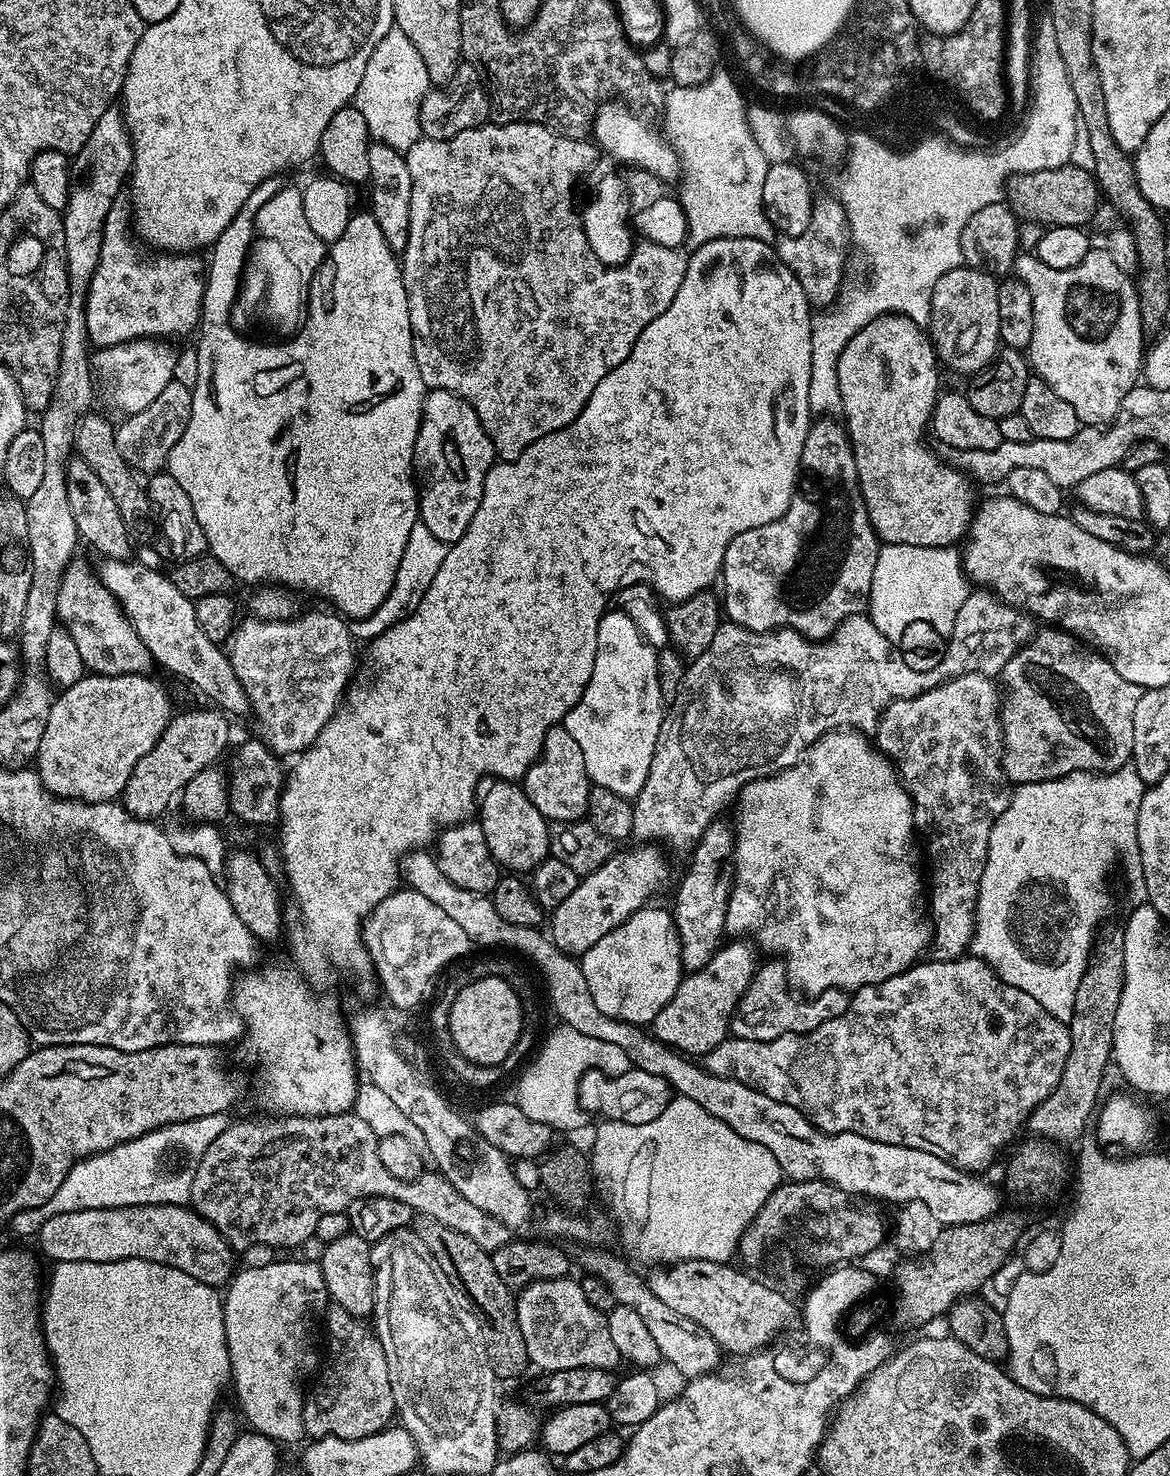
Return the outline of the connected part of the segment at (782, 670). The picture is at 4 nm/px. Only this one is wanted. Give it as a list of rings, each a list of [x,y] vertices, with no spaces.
[[[991,590],[969,591],[966,602],[962,602],[962,610],[958,610],[958,618],[954,622],[952,635],[947,637],[948,645],[942,662],[938,662],[938,666],[934,666],[934,670],[926,670],[925,672],[910,670],[910,666],[906,666],[906,658],[902,658],[899,647],[888,641],[886,635],[878,630],[876,623],[864,614],[851,616],[843,620],[836,627],[836,631],[823,642],[813,642],[807,636],[803,636],[801,632],[795,632],[792,628],[778,628],[775,632],[755,632],[731,622],[721,623],[718,634],[714,634],[714,639],[710,641],[710,646],[706,646],[706,650],[702,650],[699,658],[691,661],[685,667],[680,691],[667,705],[664,721],[658,734],[658,742],[654,746],[654,762],[650,762],[650,774],[646,774],[646,786],[642,786],[642,790],[634,797],[632,806],[634,810],[634,830],[632,836],[635,839],[638,838],[637,841],[640,842],[659,842],[669,849],[672,847],[676,852],[691,853],[692,849],[696,847],[696,841],[702,838],[702,834],[712,825],[713,820],[717,819],[719,812],[716,811],[728,799],[731,801],[740,789],[745,788],[750,782],[761,780],[763,776],[774,776],[777,772],[794,766],[804,757],[804,753],[807,752],[809,746],[815,740],[825,736],[826,733],[848,729],[872,734],[875,733],[876,726],[880,723],[880,715],[896,700],[914,698],[918,694],[922,694],[939,684],[945,684],[947,680],[953,680],[955,676],[961,676],[962,674],[978,672],[983,676],[999,677],[1004,671],[1006,662],[1010,662],[1010,658],[1014,658],[1017,650],[1032,639],[1034,635],[1032,623],[1034,623],[1033,617],[1027,611],[1013,608],[1007,601],[997,596],[995,592]]]

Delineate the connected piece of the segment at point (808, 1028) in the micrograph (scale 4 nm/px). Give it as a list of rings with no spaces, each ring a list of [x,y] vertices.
[[[772,960],[770,964],[761,963],[757,967],[755,976],[746,994],[738,1002],[736,1013],[732,1015],[731,1035],[738,1040],[773,1040],[779,1036],[786,1036],[789,1032],[813,1032],[818,1026],[822,1026],[822,1022],[830,1022],[830,1018],[838,1018],[842,1014],[846,1014],[850,1003],[850,996],[845,989],[831,988],[830,990],[822,990],[821,992],[812,994],[801,994],[793,989],[788,983],[788,971],[784,968],[783,963]]]

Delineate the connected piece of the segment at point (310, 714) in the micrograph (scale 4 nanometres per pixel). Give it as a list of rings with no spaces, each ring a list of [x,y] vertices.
[[[308,612],[305,616],[297,614],[290,620],[243,619],[237,623],[230,640],[230,657],[234,672],[246,692],[246,698],[249,699],[251,715],[257,716],[264,727],[258,732],[259,739],[281,758],[295,757],[305,752],[316,741],[326,722],[330,722],[330,718],[335,716],[341,707],[342,697],[353,679],[354,637],[349,632],[347,623],[339,615],[328,612]]]

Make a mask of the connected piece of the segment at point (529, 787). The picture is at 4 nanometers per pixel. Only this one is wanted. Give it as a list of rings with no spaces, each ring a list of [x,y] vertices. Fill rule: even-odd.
[[[562,726],[550,729],[540,751],[540,759],[534,761],[528,773],[524,775],[522,787],[526,798],[530,798],[534,806],[538,806],[538,810],[549,822],[571,822],[587,817],[590,790],[594,785],[592,779],[586,774],[586,761],[582,758],[582,750],[578,747],[578,742],[570,735],[570,730]]]

